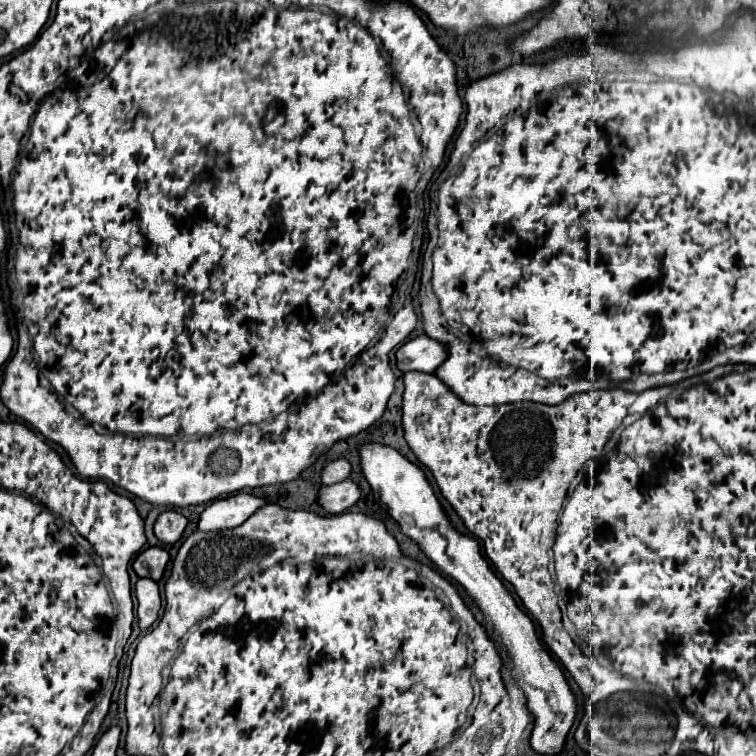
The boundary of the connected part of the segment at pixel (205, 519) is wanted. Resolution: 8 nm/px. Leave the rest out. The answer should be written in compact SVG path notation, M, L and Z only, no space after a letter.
M238 492L228 498L214 500L200 514L198 528L204 532L222 530L222 528L236 528L236 526L244 524L262 504L264 504L262 498L246 494L246 492Z

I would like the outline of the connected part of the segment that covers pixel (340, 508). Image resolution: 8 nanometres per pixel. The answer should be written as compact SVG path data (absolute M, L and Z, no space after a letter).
M352 480L322 486L318 490L318 504L330 514L342 514L356 504L360 498L360 488Z

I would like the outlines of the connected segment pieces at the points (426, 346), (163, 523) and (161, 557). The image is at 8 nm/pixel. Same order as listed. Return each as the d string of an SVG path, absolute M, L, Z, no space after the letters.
M420 334L396 350L396 360L402 372L434 372L446 360L446 348L438 340Z
M166 510L158 516L156 526L154 526L154 534L160 542L174 544L174 542L180 540L186 524L188 524L188 520L182 514L178 514L174 510Z
M146 548L144 552L138 554L138 558L134 560L132 568L140 578L152 578L154 582L158 582L166 570L170 556L164 548Z

